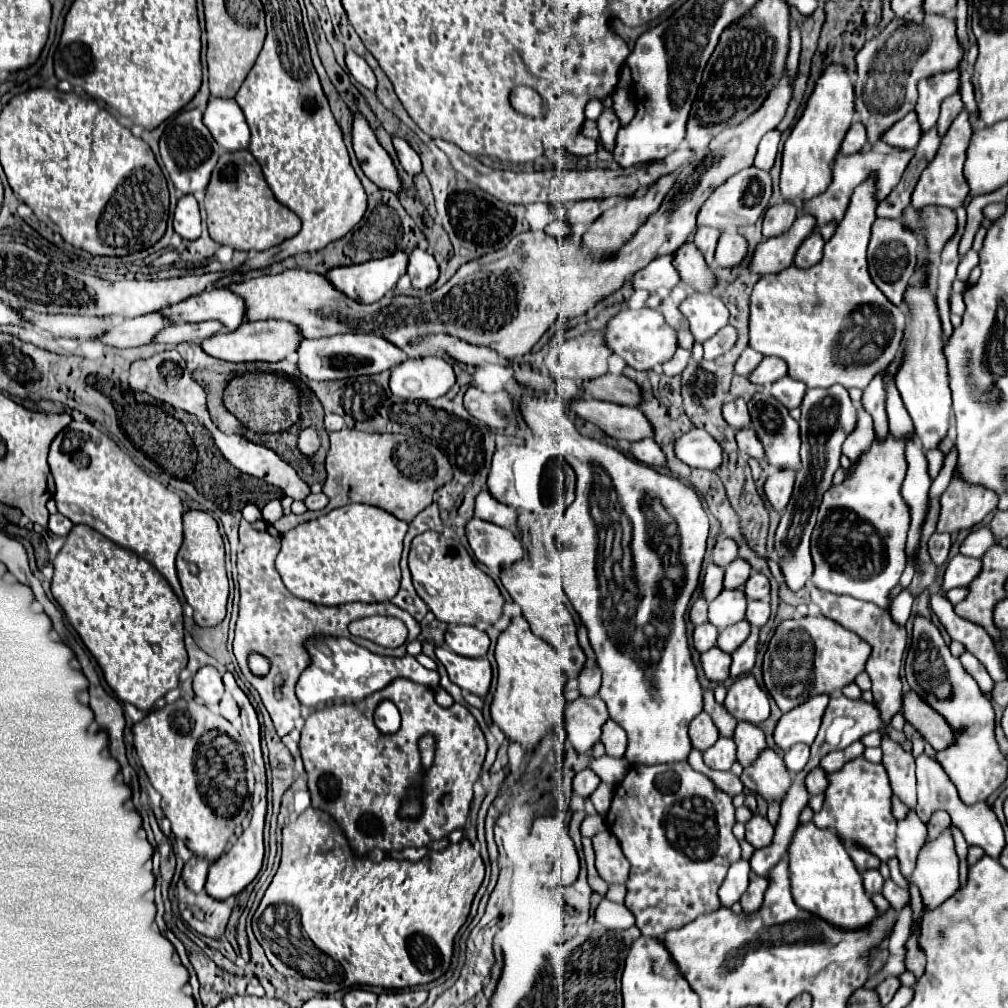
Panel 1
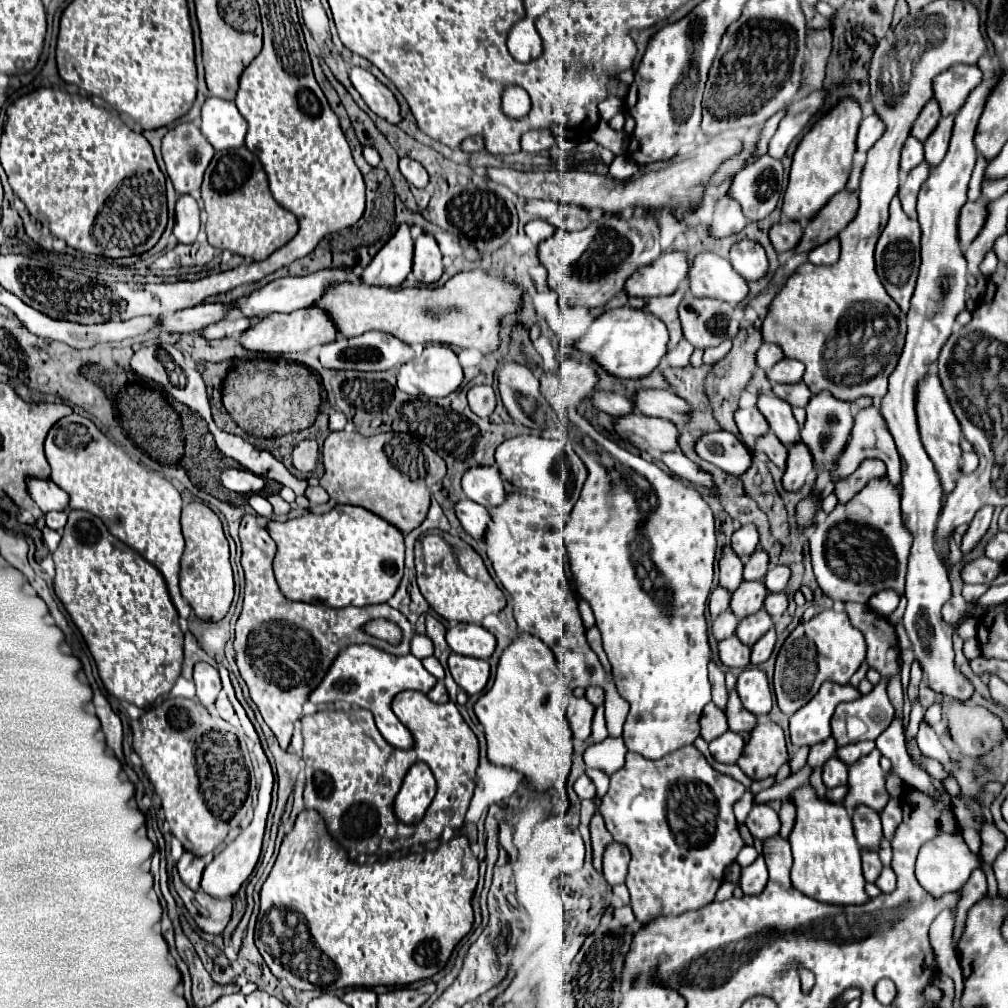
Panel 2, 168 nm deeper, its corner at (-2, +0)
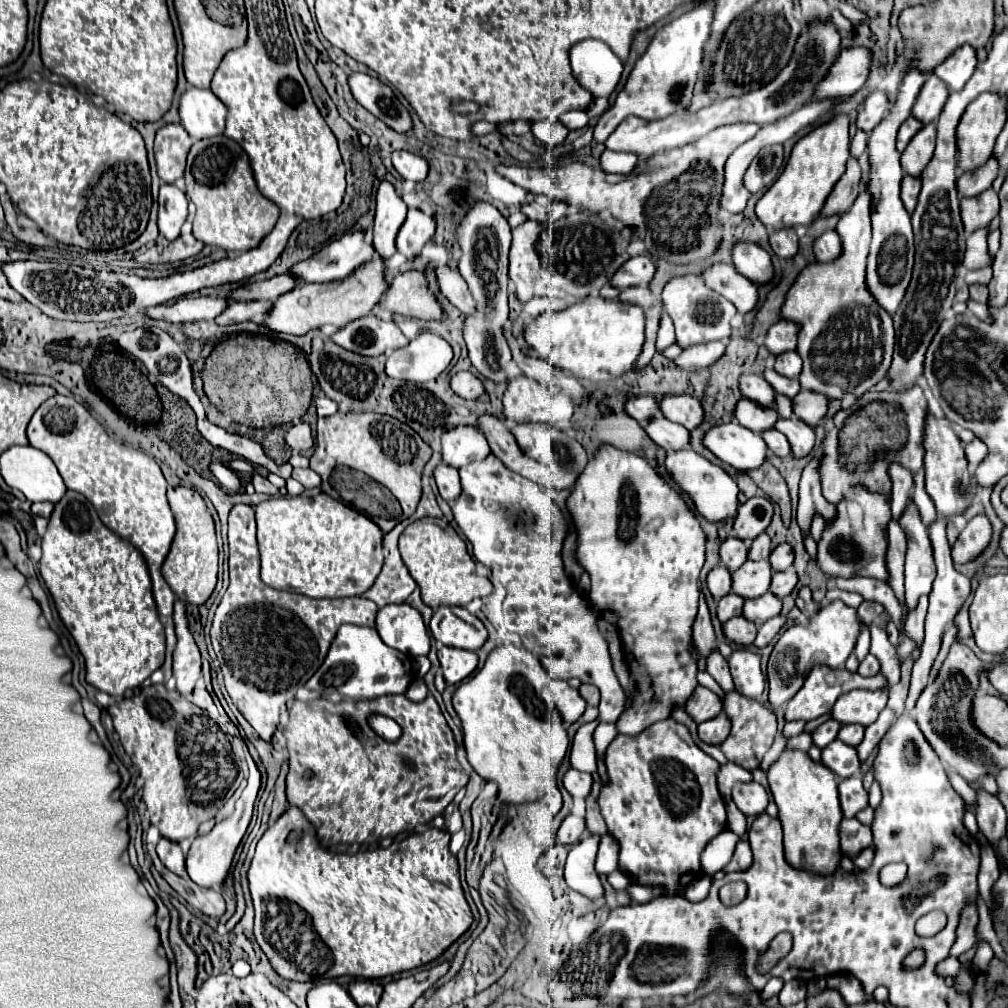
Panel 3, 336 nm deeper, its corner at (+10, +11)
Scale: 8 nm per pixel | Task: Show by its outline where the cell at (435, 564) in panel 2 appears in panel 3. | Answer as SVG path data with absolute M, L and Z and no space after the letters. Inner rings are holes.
M424 518L424 520L410 524L400 534L400 554L402 554L402 560L404 560L410 576L416 580L416 584L422 590L424 604L428 604L432 610L436 610L440 606L466 606L474 598L484 598L492 592L490 580L486 576L476 574L476 564L474 564L472 556L468 554L464 540L444 520L440 520L440 524L438 524L438 522L434 522L434 518Z

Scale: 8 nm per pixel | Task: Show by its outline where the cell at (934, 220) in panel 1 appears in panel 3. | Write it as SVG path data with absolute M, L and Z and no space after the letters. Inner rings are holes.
M990 188L974 198L960 198L960 210L966 232L974 232L978 228L986 228L998 216L1000 200L998 194Z

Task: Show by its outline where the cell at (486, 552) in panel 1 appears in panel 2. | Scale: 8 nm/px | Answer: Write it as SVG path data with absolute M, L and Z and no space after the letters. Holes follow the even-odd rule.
M460 501L456 505L456 515L464 527L464 531L476 539L476 541L484 541L486 533L488 533L488 527L490 527L490 513L486 507L482 505L476 505L474 501Z

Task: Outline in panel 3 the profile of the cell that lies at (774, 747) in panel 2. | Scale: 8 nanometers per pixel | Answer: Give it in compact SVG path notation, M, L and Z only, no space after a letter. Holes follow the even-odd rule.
M730 690L730 692L724 694L724 712L732 720L732 732L720 744L720 750L724 752L724 756L730 762L734 762L734 764L738 764L738 766L742 766L742 768L752 772L754 768L760 766L762 756L766 754L766 750L774 742L774 736L776 736L776 714L770 708L762 706L758 700L742 696L736 690Z

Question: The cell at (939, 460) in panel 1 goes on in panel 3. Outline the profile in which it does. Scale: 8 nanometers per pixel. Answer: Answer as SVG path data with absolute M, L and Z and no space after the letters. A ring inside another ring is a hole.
M980 438L972 440L970 444L966 444L966 458L968 458L968 470L972 472L988 454L988 448L984 446L984 442Z

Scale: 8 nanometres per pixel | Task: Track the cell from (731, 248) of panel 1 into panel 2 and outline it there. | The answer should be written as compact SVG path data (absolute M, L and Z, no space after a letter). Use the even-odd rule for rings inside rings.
M742 239L734 243L728 255L728 261L734 267L734 271L746 281L756 281L764 277L768 269L768 261L762 245L750 239Z

